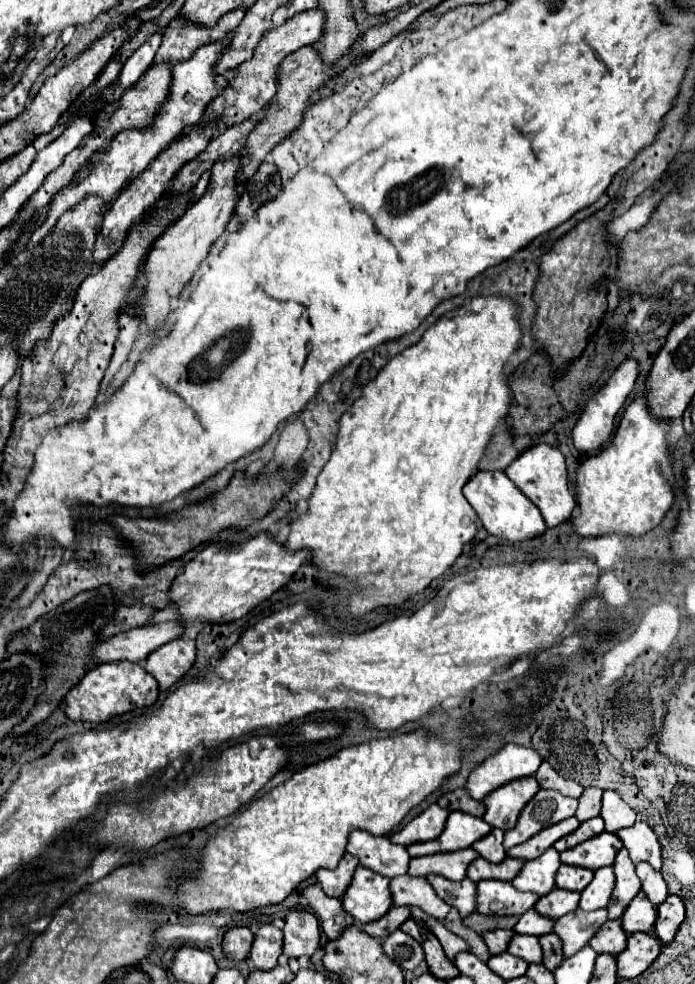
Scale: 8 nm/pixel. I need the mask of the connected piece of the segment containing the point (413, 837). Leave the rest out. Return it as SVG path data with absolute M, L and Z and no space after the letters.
M432 803L428 809L424 809L420 815L416 815L412 821L408 821L398 833L394 833L390 839L398 845L432 841L444 831L446 819L448 819L448 811L442 809L438 803Z

